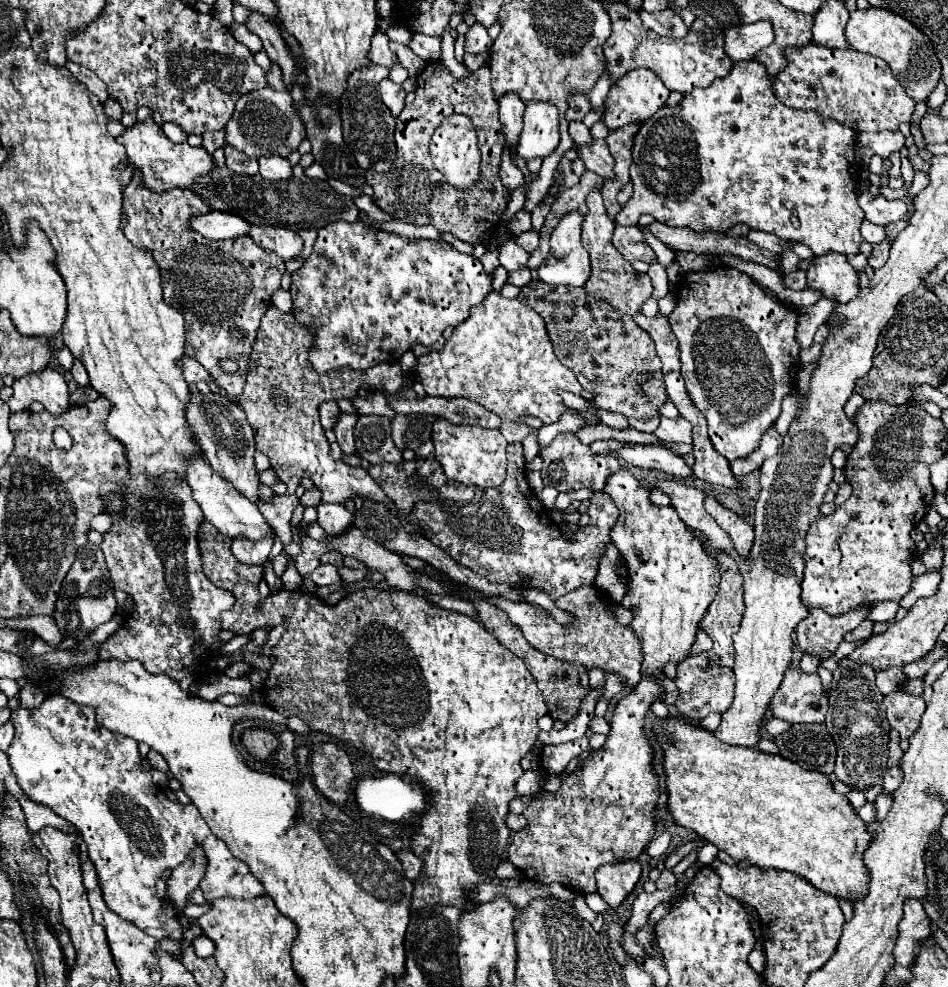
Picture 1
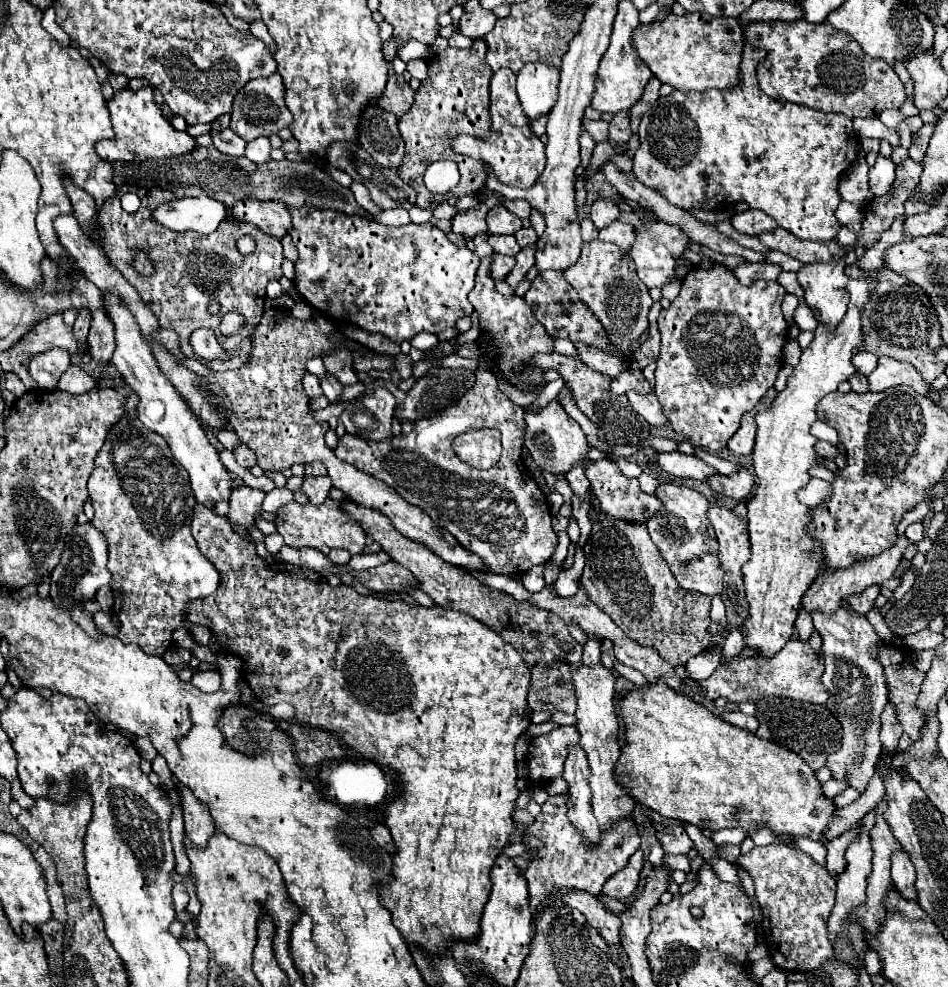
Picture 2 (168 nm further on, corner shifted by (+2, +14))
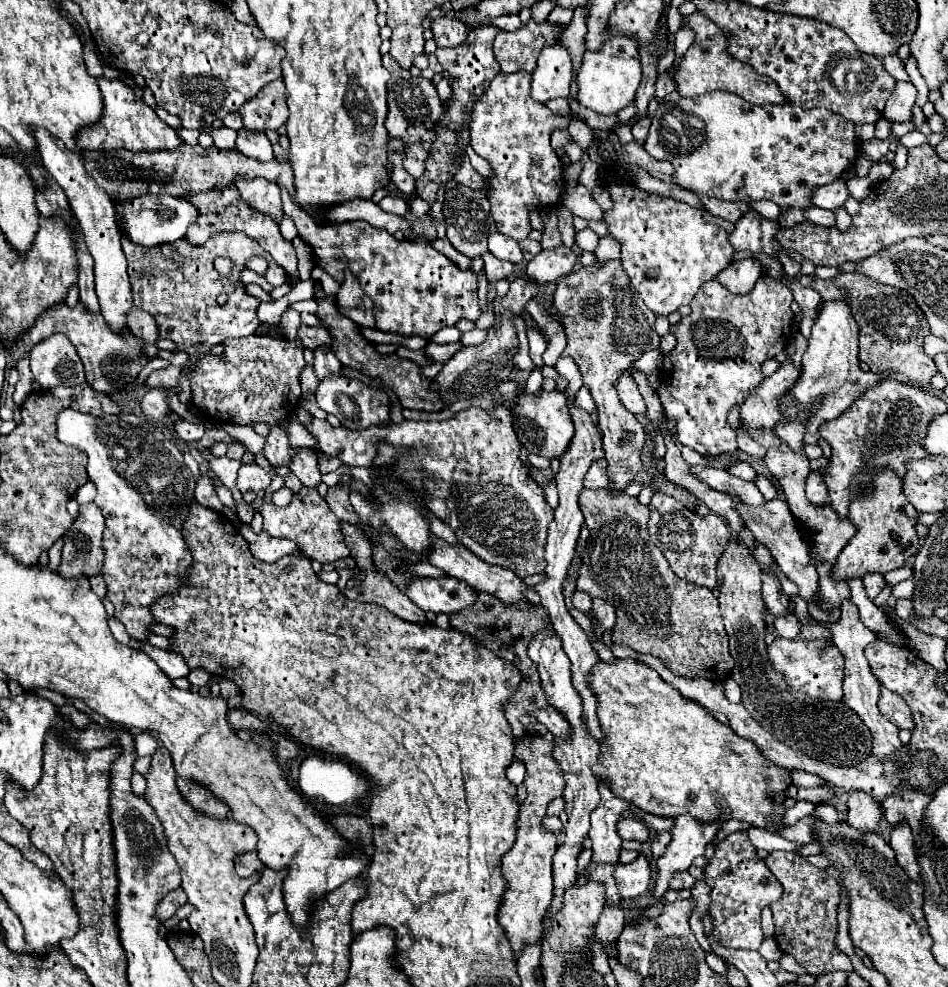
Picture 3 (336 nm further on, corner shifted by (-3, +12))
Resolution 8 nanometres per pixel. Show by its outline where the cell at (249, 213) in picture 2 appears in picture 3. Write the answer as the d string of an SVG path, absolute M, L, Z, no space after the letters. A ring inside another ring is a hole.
M254 178L254 180L234 180L234 186L240 190L242 198L256 208L258 212L270 214L276 222L282 218L282 204L280 204L280 188L270 184L268 180Z

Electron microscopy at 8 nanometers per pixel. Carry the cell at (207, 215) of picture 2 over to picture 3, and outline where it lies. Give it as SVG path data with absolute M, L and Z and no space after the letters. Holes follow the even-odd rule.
M136 196L116 204L114 208L116 208L116 222L120 226L120 232L134 244L146 248L158 244L172 244L184 238L188 226L198 218L198 210L188 200L174 196Z

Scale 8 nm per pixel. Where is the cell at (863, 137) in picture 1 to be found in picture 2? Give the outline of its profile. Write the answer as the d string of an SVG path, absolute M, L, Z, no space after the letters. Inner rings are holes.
M885 110L885 112L879 114L879 120L881 120L885 126L889 126L889 128L897 128L903 118L905 118L905 116L901 114L901 110Z

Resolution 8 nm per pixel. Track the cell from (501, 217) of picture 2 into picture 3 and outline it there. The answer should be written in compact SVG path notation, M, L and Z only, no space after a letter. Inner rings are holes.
M500 72L488 86L488 90L478 98L478 102L472 108L472 120L470 120L470 144L478 156L490 162L494 168L494 176L486 180L486 198L492 206L492 218L496 222L496 230L516 242L528 238L530 234L530 212L532 210L546 210L556 208L562 202L564 194L564 180L562 180L562 162L556 154L556 150L550 144L550 134L558 128L568 128L570 118L568 116L556 116L552 114L544 104L534 102L530 96L530 74L526 72L514 72L504 74Z

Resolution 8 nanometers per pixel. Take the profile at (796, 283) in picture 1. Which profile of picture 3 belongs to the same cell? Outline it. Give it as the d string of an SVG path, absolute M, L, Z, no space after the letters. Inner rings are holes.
M752 258L736 260L714 278L734 294L748 294L754 288L754 282L760 278L760 264Z

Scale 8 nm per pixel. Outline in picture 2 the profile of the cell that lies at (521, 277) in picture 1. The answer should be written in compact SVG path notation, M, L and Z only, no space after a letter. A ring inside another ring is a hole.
M495 256L497 260L493 262L493 266L491 266L491 276L493 276L493 280L497 280L497 278L505 278L511 270L513 270L513 266L515 266L515 258L509 258L509 256Z

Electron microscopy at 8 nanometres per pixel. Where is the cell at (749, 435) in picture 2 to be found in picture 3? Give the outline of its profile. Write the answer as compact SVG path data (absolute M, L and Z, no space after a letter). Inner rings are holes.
M790 358L780 364L780 368L762 380L754 392L742 404L742 428L772 428L778 422L778 396L788 392L796 378L800 376L800 368Z

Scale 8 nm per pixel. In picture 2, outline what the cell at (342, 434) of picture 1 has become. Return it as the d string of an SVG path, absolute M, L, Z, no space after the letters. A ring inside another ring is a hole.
M333 374L327 378L321 378L321 388L323 388L323 394L327 396L329 404L335 404L337 398L341 398L341 394L343 394L343 386Z

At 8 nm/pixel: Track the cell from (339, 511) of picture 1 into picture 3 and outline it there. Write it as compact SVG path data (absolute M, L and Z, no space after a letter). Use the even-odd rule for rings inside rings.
M302 446L294 454L294 460L290 460L288 466L304 486L318 486L320 484L320 470L318 470L318 454L314 448Z

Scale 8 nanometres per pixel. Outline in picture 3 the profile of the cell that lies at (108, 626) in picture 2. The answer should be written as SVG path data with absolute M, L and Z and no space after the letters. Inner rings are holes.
M110 618L108 620L108 626L110 626L110 630L112 630L112 634L114 634L114 638L118 642L122 642L122 644L128 644L130 642L130 636L128 636L128 632L126 632L126 628L124 628L122 622L118 622L116 618Z

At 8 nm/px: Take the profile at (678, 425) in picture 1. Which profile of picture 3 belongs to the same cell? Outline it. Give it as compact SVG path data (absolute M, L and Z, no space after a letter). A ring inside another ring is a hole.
M628 374L618 376L616 392L618 392L618 398L626 410L630 410L632 414L646 414L646 404L642 400L632 376L628 376Z

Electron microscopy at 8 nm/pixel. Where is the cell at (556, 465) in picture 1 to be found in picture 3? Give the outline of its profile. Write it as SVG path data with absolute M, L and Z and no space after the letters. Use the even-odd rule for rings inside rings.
M512 380L502 382L498 386L498 394L506 400L506 404L510 404L512 418L514 418L514 432L516 432L518 440L522 442L522 446L528 452L538 454L538 456L560 458L574 436L574 424L572 424L568 408L566 408L566 396L562 396L560 392L528 394L526 390L520 390L520 386Z

